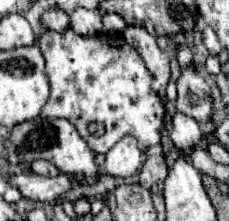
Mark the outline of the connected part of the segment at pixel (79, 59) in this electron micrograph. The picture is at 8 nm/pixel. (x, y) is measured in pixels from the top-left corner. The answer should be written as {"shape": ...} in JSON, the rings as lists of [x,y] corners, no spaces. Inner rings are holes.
{"shape":[[[52,30],[44,32],[38,42],[44,58],[46,58],[46,76],[50,80],[50,98],[42,108],[42,118],[66,118],[70,120],[84,142],[88,142],[90,150],[96,154],[106,154],[124,134],[130,134],[138,140],[140,150],[154,146],[160,142],[160,128],[164,120],[164,106],[160,96],[152,90],[152,74],[148,72],[140,54],[120,36],[80,36],[72,30],[64,34],[56,34]],[[90,122],[102,122],[106,132],[104,136],[92,136],[88,132]]]}

